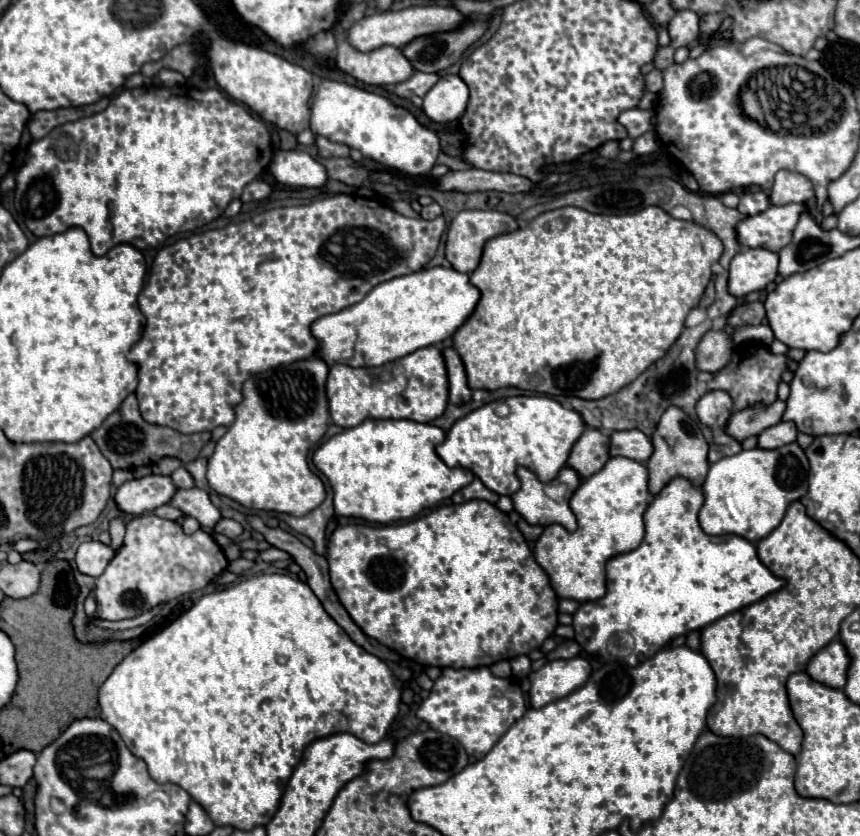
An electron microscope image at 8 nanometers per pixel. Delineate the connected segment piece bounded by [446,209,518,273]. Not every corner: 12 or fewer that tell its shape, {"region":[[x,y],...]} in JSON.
{"region":[[464,209],[450,223],[446,259],[472,273],[484,243],[518,221],[500,211]]}

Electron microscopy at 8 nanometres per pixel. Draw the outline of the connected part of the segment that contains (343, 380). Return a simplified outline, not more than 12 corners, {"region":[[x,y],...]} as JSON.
{"region":[[442,349],[380,367],[330,367],[330,417],[434,421],[448,403]]}

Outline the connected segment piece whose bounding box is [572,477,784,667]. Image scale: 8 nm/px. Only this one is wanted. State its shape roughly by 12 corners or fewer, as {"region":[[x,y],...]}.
{"region":[[672,479],[608,593],[572,615],[586,653],[636,667],[784,587]]}

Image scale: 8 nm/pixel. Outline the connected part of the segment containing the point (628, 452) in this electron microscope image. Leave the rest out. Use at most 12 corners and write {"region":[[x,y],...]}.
{"region":[[614,431],[610,455],[646,463],[652,439],[642,431]]}

